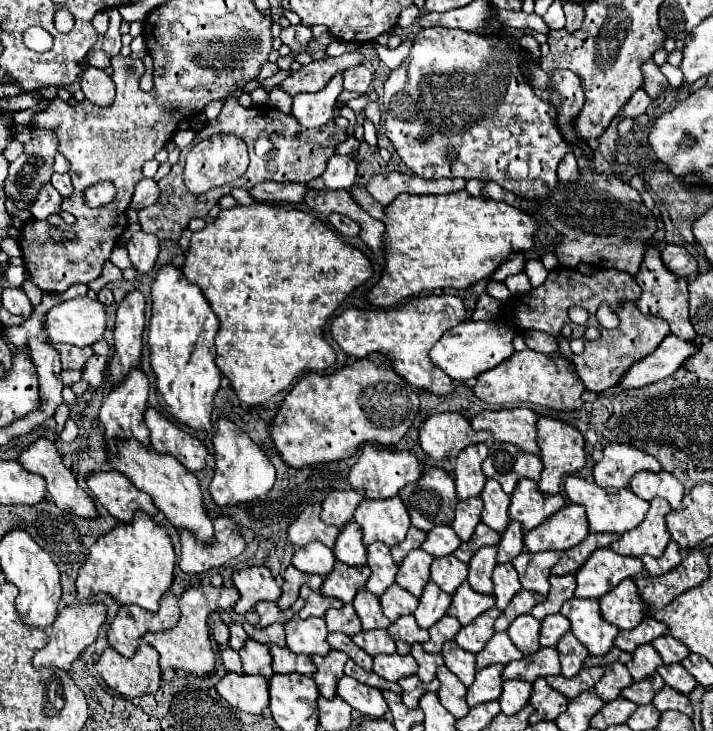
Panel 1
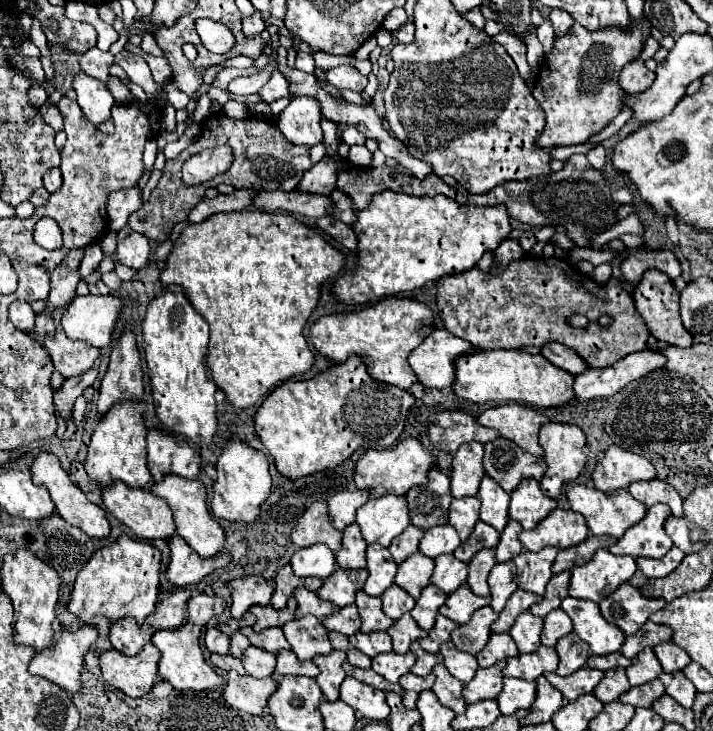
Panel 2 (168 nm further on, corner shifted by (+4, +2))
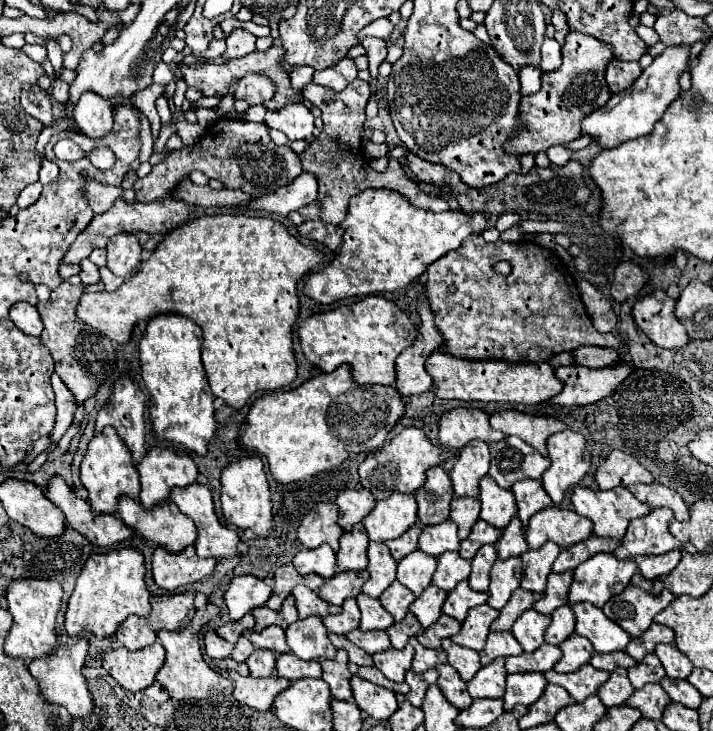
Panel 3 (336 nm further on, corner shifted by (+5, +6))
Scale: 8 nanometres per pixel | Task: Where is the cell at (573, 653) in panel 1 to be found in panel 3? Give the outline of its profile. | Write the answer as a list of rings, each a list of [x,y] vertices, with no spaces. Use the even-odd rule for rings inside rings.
[[[576,632],[560,644],[560,650],[562,650],[562,660],[556,662],[556,666],[554,666],[556,672],[574,672],[582,664],[588,664],[594,654],[594,648],[592,648],[592,644],[588,644],[588,638],[580,636]]]

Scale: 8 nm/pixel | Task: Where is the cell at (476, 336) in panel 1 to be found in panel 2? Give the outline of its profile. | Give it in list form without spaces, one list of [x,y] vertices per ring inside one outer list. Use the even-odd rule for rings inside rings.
[[[435,328],[425,338],[425,342],[409,354],[409,366],[413,368],[417,380],[423,388],[447,388],[453,384],[453,360],[471,350],[473,350],[473,346],[469,342],[465,342],[463,338],[453,336],[445,328]]]

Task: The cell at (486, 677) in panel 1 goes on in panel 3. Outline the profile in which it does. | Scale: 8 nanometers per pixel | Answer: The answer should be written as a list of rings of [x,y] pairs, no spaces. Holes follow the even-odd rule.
[[[496,658],[492,664],[482,666],[476,676],[468,682],[468,692],[472,698],[502,698],[506,688],[506,668],[504,658]]]

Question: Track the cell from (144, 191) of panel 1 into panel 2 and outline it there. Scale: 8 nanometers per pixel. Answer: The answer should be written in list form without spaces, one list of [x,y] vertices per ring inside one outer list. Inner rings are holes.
[[[137,186],[129,188],[129,190],[111,192],[105,202],[109,228],[113,228],[115,232],[121,230],[127,224],[129,214],[133,214],[139,208],[141,208],[141,190]]]

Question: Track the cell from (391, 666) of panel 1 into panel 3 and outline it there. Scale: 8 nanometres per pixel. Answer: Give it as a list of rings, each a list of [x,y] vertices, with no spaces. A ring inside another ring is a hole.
[[[408,644],[402,650],[388,648],[384,652],[378,652],[372,656],[374,666],[390,680],[404,682],[404,674],[410,670],[410,662],[414,656],[414,648]]]

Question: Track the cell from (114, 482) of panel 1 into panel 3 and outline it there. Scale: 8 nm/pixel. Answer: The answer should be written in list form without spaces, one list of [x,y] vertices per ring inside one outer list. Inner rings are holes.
[[[120,500],[118,516],[124,520],[128,528],[156,546],[164,546],[170,552],[180,552],[196,540],[194,522],[184,516],[176,504],[160,504],[160,508],[152,508],[152,512],[144,512],[138,500]]]

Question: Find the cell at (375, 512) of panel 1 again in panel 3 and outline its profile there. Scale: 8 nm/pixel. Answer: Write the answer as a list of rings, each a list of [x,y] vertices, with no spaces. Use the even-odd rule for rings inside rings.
[[[392,494],[386,500],[378,500],[368,516],[364,516],[364,528],[370,540],[386,542],[402,536],[416,522],[416,500],[412,494]]]

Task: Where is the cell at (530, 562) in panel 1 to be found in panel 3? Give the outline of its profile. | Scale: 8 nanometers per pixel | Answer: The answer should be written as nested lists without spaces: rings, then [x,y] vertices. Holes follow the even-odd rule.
[[[546,542],[538,550],[528,550],[522,556],[524,576],[520,588],[530,592],[544,592],[546,590],[546,576],[552,572],[552,562],[556,560],[560,548],[554,542]]]

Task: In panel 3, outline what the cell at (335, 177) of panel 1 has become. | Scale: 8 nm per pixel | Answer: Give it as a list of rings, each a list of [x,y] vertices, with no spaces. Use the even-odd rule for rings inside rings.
[[[302,172],[300,176],[296,176],[296,180],[292,180],[292,184],[262,196],[262,198],[254,198],[248,206],[242,206],[240,210],[266,210],[266,212],[274,212],[274,214],[282,214],[288,216],[294,210],[300,210],[302,206],[310,204],[316,200],[316,192],[318,192],[318,184],[316,184],[316,176],[312,176],[310,172]]]

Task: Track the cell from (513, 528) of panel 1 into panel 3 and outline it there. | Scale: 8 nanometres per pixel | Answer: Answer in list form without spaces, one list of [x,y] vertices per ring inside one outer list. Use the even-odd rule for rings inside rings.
[[[516,516],[502,530],[502,536],[500,536],[498,544],[496,544],[496,550],[498,550],[500,560],[512,558],[512,556],[522,556],[528,550],[528,544],[524,540],[524,532],[522,532],[522,524],[520,524],[520,520]]]

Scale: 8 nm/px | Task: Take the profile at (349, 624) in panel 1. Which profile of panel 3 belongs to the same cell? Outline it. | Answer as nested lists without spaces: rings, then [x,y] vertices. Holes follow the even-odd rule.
[[[354,598],[344,600],[342,612],[336,614],[336,616],[324,616],[322,622],[324,622],[324,626],[328,628],[328,632],[334,632],[334,634],[348,634],[350,630],[358,628],[360,610],[358,610],[356,600],[354,600]]]

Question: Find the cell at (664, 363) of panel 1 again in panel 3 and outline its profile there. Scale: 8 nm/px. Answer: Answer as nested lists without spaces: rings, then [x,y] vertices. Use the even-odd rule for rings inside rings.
[[[576,364],[560,366],[556,368],[556,376],[564,382],[564,390],[554,396],[552,402],[560,406],[594,404],[600,398],[606,398],[632,370],[634,366],[626,364],[612,364],[600,370]]]

